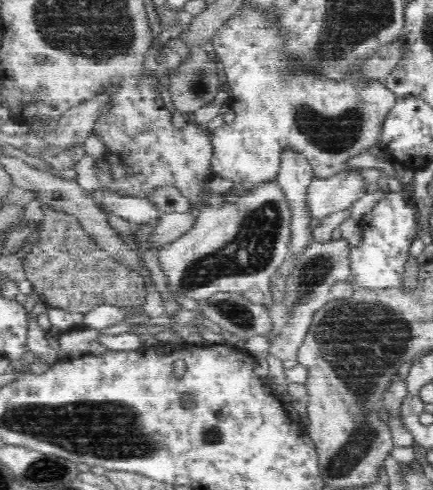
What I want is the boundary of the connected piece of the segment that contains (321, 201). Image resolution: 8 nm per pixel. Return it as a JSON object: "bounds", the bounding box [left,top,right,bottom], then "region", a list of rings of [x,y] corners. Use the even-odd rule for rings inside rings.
{"bounds":[308,169,367,219],"region":[[[351,169],[328,178],[313,178],[308,193],[309,212],[315,219],[350,209],[365,193],[367,182],[360,171]]]}

